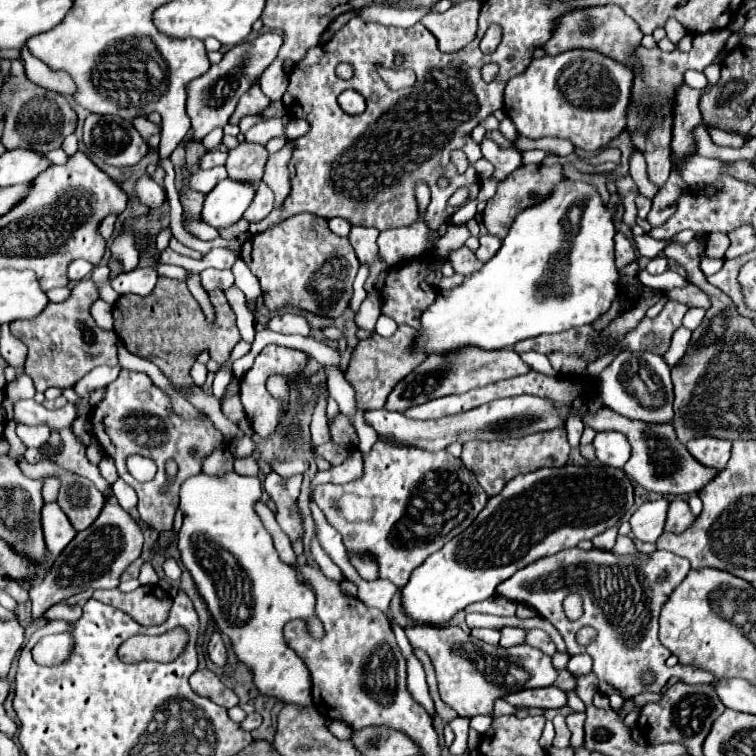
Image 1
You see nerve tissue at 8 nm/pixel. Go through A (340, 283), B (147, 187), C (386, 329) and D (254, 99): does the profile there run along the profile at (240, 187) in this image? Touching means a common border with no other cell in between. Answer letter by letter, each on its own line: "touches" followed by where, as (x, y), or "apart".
A: apart
B: apart
C: apart
D: apart

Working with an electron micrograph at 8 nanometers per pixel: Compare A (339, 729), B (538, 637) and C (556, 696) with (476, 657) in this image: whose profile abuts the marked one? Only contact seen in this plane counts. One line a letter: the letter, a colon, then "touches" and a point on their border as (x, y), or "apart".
A: apart
B: touches (538, 648)
C: touches (527, 688)

